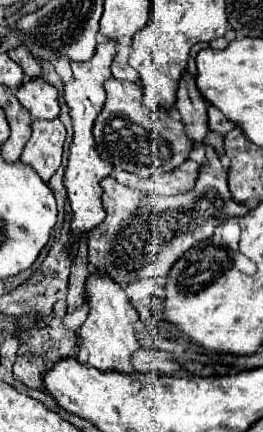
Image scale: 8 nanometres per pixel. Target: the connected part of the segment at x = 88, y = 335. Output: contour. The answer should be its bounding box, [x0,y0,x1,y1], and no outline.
[79,272,141,374]

